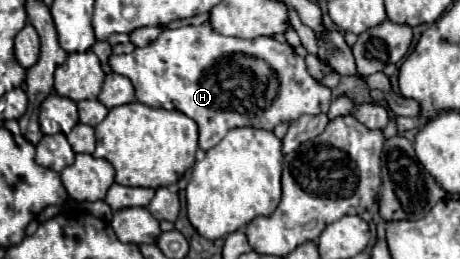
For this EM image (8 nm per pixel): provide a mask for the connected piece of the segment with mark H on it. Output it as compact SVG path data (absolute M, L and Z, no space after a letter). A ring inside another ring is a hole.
M208 23L204 25L188 25L188 27L178 27L178 29L162 29L160 37L156 41L152 41L150 45L142 47L142 49L134 49L130 55L110 55L108 59L108 65L112 67L114 73L118 75L124 75L132 81L134 89L136 89L136 99L148 107L160 107L160 109L176 109L176 111L182 111L184 115L188 115L190 119L196 121L198 125L198 131L200 131L200 139L198 139L198 147L202 151L208 151L212 149L214 145L218 145L218 141L222 141L222 137L226 135L226 131L234 129L234 127L256 127L256 129L266 129L266 131L272 131L278 123L292 123L296 121L298 117L302 115L318 115L318 113L328 113L328 107L330 107L330 101L332 101L332 93L326 85L322 85L320 81L316 81L308 69L306 69L306 61L302 55L294 53L294 49L288 45L288 43L280 43L272 37L256 37L256 39L240 39L240 37L226 37L226 35L220 35L220 33L214 33L210 29Z

